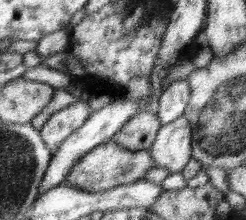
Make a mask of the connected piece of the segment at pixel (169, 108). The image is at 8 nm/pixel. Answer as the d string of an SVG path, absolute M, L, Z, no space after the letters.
M176 80L161 92L158 106L158 118L161 126L173 122L176 118L184 116L190 99L190 86L184 80Z

